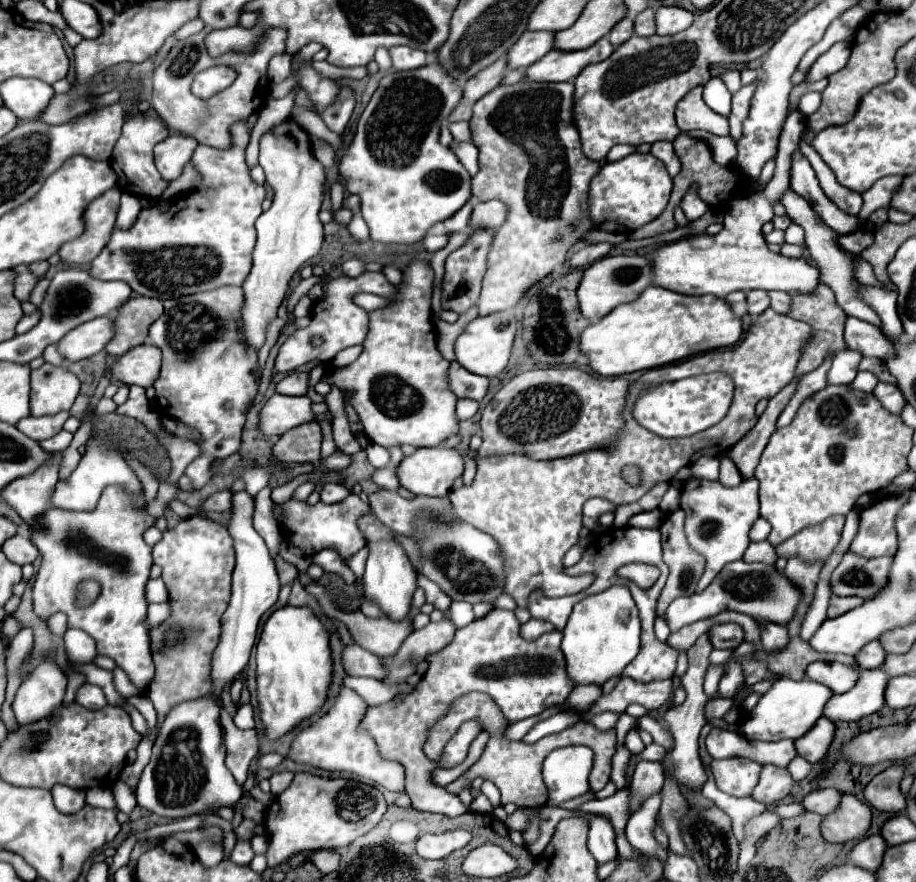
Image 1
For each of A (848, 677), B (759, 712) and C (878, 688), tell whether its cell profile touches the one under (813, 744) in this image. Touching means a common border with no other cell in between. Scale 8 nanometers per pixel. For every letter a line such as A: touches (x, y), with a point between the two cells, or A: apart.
A: apart
B: touches (810, 729)
C: touches (828, 718)

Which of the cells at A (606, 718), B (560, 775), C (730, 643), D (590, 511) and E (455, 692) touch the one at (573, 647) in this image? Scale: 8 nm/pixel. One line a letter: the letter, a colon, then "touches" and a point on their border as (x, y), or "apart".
A: apart
B: apart
C: apart
D: apart
E: touches (565, 660)

